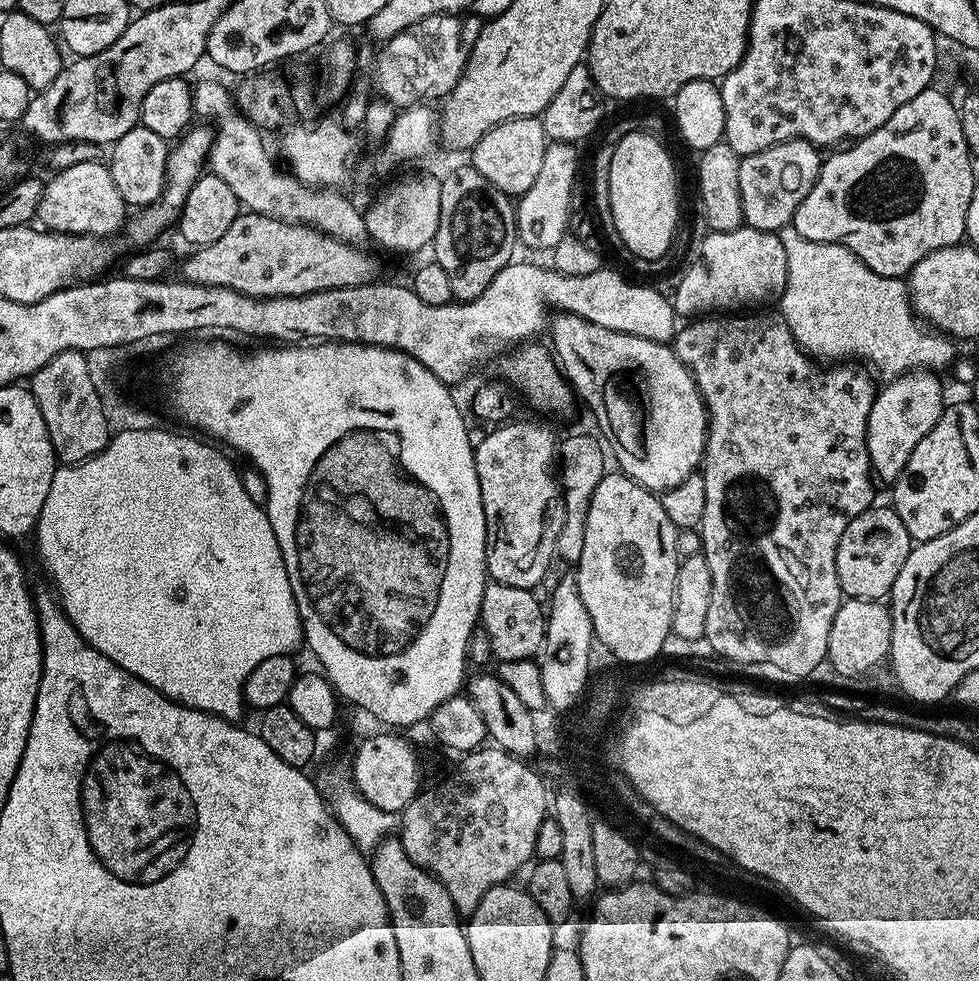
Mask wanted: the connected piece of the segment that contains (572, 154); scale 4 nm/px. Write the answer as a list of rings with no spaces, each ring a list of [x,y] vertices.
[[[549,142],[542,154],[542,167],[534,186],[519,197],[516,204],[516,235],[519,243],[528,248],[551,250],[562,242],[569,231],[568,211],[572,208],[572,191],[576,188],[576,171],[580,168],[580,156],[572,144]]]

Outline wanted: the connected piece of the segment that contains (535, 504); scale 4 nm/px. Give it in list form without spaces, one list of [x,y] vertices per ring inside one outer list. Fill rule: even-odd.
[[[515,420],[488,430],[474,448],[482,510],[486,518],[486,566],[489,577],[497,584],[535,589],[536,584],[543,582],[554,561],[558,530],[562,530],[564,521],[564,497],[553,472],[558,456],[558,436],[536,420]]]

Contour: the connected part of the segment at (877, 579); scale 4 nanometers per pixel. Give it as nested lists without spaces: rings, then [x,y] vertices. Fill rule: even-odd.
[[[867,508],[865,512],[854,517],[846,530],[842,530],[842,542],[838,542],[836,547],[836,573],[841,593],[850,600],[883,601],[891,593],[894,578],[898,578],[898,570],[906,566],[906,558],[912,553],[913,547],[914,541],[910,538],[906,526],[902,526],[902,518],[898,518],[895,508]]]

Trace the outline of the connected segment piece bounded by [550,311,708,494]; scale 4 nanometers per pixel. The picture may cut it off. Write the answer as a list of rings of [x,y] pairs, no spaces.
[[[557,311],[551,317],[550,332],[551,328],[550,348],[564,379],[574,389],[575,395],[588,403],[600,427],[599,435],[620,463],[617,464],[619,471],[638,481],[649,492],[663,494],[701,467],[708,437],[708,410],[692,373],[668,344],[638,338],[634,334],[622,334],[618,330],[606,330],[606,326],[598,326],[569,312]]]

